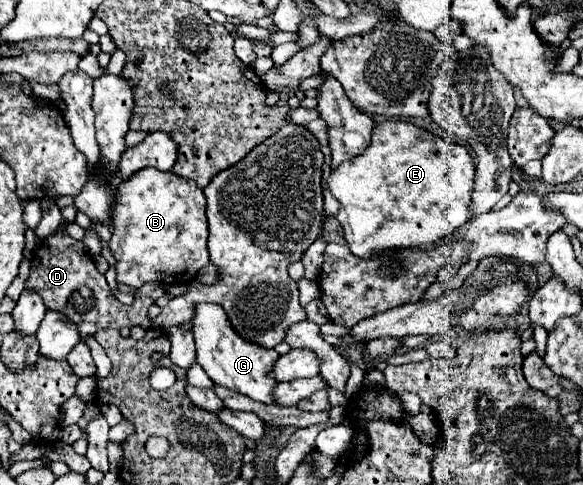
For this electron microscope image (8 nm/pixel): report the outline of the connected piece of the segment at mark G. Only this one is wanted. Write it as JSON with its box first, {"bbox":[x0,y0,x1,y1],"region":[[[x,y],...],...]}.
{"bbox":[193,303,279,405],"region":[[[199,303],[195,309],[193,317],[193,337],[195,337],[195,347],[197,347],[197,363],[203,367],[203,371],[211,377],[213,383],[223,385],[231,391],[243,393],[255,401],[275,405],[275,381],[271,381],[271,365],[279,359],[279,353],[273,349],[265,349],[259,345],[253,345],[239,337],[225,311],[219,305],[211,303]]]}

